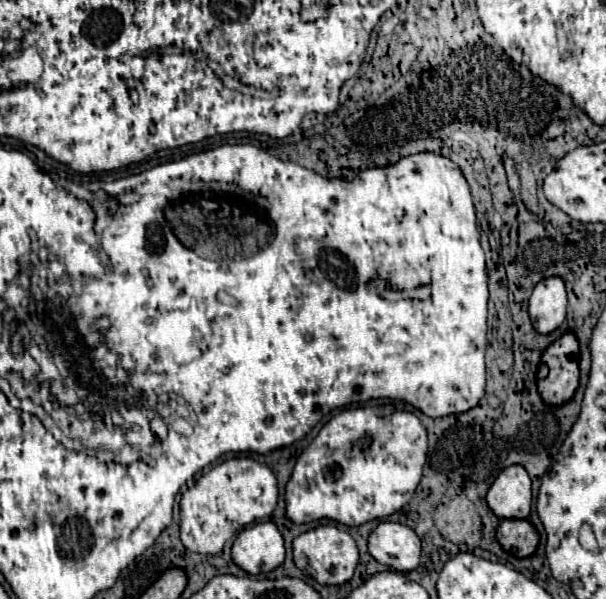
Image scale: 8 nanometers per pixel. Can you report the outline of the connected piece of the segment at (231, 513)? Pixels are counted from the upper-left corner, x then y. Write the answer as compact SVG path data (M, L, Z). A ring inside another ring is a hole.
M235 457L227 459L221 465L215 465L209 473L205 473L189 491L183 493L181 499L181 541L189 551L197 553L219 553L227 539L231 539L245 525L269 517L277 505L277 479L269 467L249 459Z

